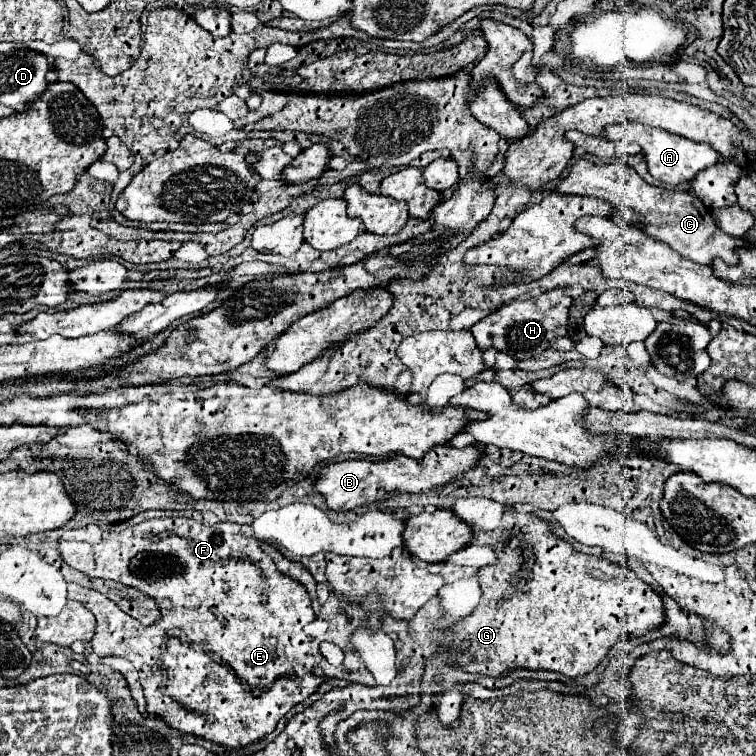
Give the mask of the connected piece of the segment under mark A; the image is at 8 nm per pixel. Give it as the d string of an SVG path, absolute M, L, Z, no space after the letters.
M623 122L623 124L605 126L601 136L609 138L609 140L625 138L627 142L637 142L641 146L641 150L643 150L643 156L647 160L651 176L655 180L661 180L661 182L667 182L667 184L673 184L673 186L679 184L679 182L695 178L697 172L713 166L721 158L709 144L695 144L689 138L683 138L683 136L677 136L677 134L669 134L665 130L651 128L651 126L645 126L645 124L639 124L639 122Z

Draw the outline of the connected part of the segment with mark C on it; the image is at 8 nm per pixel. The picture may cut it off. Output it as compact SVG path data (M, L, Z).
M579 158L569 168L567 178L559 180L555 190L561 194L593 196L605 200L613 208L613 216L611 216L613 222L641 228L647 236L665 242L669 248L673 248L675 252L697 264L711 264L713 258L721 258L727 264L737 264L735 248L745 244L743 238L733 238L717 230L709 208L697 196L681 190L651 186L629 164L597 166L585 158Z

